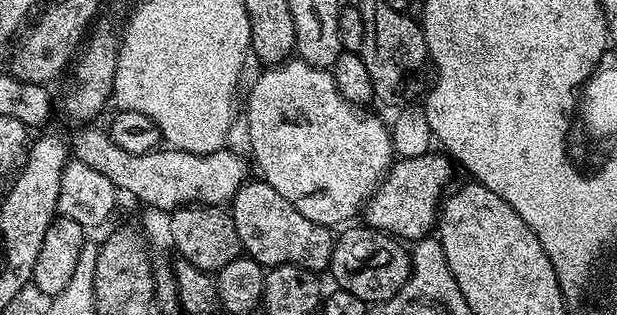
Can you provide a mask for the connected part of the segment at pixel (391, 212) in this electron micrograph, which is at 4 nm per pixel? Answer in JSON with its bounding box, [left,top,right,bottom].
[363,153,454,241]

